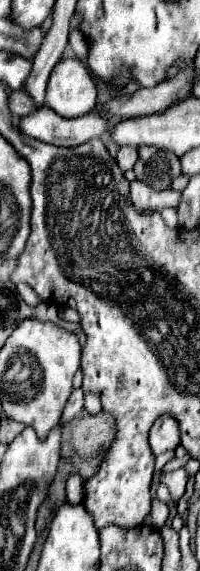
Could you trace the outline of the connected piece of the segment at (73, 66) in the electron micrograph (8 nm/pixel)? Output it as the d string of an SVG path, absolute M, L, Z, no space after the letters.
M63 58L51 72L45 104L65 118L89 114L97 102L97 80L79 58Z

